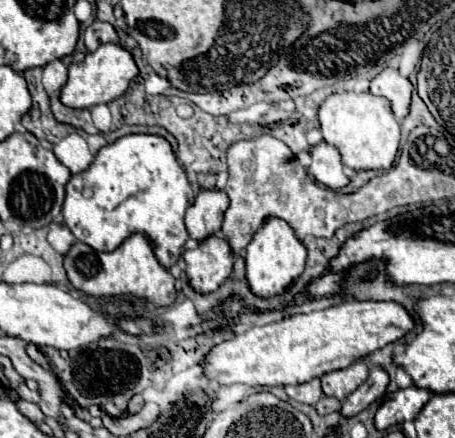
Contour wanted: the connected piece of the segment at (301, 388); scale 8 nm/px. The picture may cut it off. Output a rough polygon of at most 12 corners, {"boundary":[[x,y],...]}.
{"boundary":[[319,378],[285,386],[289,398],[315,406],[323,396]]}

